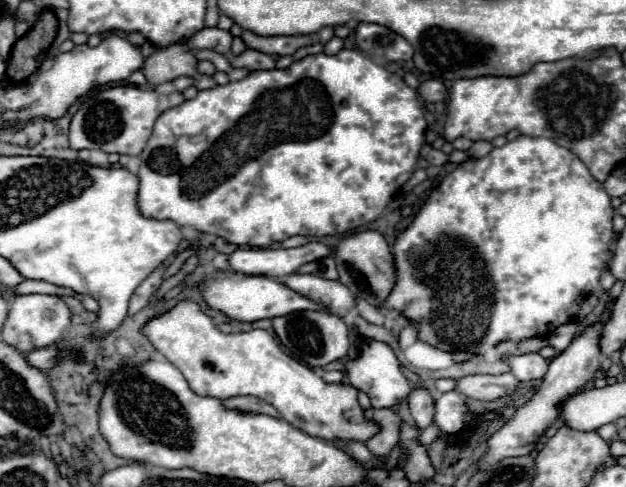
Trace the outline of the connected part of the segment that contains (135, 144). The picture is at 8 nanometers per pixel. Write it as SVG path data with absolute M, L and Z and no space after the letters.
M111 86L81 104L77 114L71 118L69 128L69 144L73 150L103 150L117 154L141 154L151 132L155 120L169 108L175 108L183 102L181 92L159 94L155 90L141 90L137 86Z

